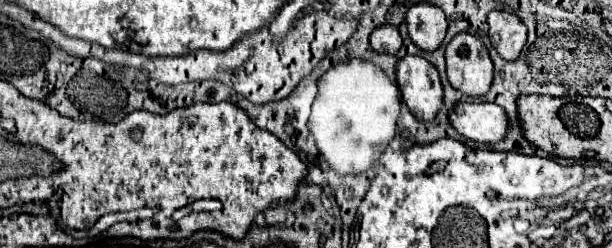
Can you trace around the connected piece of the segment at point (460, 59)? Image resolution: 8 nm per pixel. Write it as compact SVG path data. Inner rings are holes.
M456 34L446 46L446 72L456 90L482 98L492 86L494 64L480 38Z

